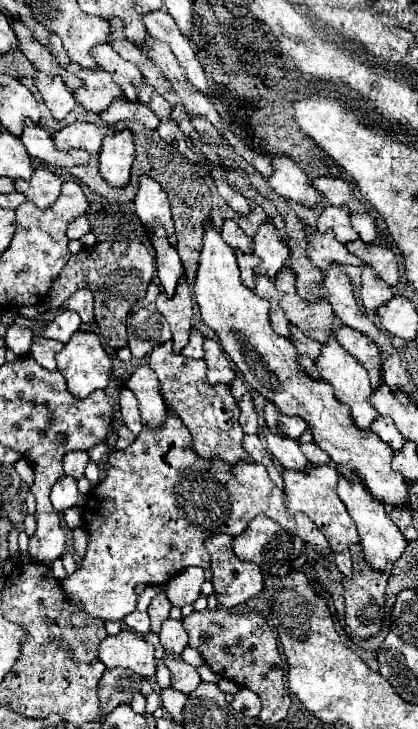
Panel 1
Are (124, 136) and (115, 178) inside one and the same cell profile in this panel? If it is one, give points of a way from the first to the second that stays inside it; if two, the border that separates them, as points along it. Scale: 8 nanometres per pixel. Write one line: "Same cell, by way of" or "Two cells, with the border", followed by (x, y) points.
Same cell, by way of (117, 157)

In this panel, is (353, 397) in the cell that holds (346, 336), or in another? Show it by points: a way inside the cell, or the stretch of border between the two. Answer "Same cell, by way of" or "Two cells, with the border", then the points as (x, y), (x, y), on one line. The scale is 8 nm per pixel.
Two cells, with the border (333, 334), (338, 343), (366, 368), (366, 371), (370, 374), (371, 386), (375, 388)

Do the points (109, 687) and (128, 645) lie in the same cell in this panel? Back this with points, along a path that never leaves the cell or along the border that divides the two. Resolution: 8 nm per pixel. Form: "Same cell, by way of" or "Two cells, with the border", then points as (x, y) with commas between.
Two cells, with the border (107, 668), (113, 669), (118, 667), (125, 667), (126, 669), (131, 669), (134, 673), (137, 673), (138, 675), (141, 675), (142, 677), (148, 679)

